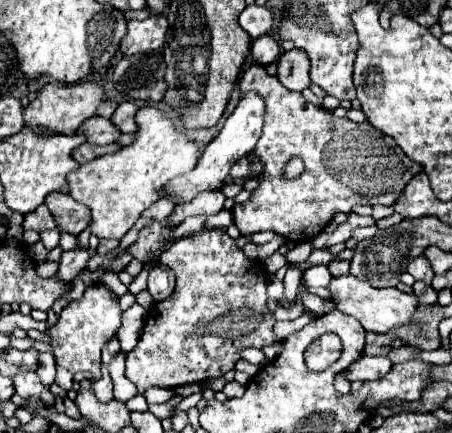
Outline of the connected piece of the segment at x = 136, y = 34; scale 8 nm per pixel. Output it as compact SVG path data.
M148 16L146 20L130 20L128 36L120 42L120 52L124 56L134 56L140 52L154 52L164 46L164 36L168 30L168 20L164 16Z

